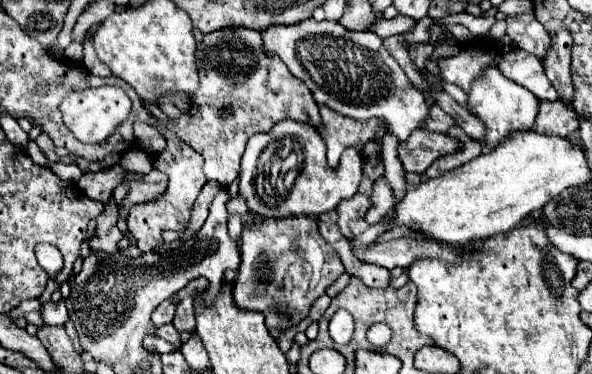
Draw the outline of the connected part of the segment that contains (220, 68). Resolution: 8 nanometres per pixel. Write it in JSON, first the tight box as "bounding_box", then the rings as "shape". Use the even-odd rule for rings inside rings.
{"bounding_box":[168,27,320,185],"shape":[[[244,27],[236,29],[220,29],[216,33],[208,33],[200,43],[200,89],[190,95],[192,97],[192,117],[184,117],[180,121],[172,121],[168,125],[182,141],[186,141],[192,149],[196,149],[204,157],[204,173],[212,181],[220,181],[222,185],[230,185],[238,175],[238,165],[242,153],[246,149],[248,137],[256,133],[268,133],[274,123],[292,119],[298,123],[308,123],[310,127],[320,125],[318,105],[312,101],[308,87],[292,73],[282,61],[276,57],[264,57],[260,53],[260,33]]]}

